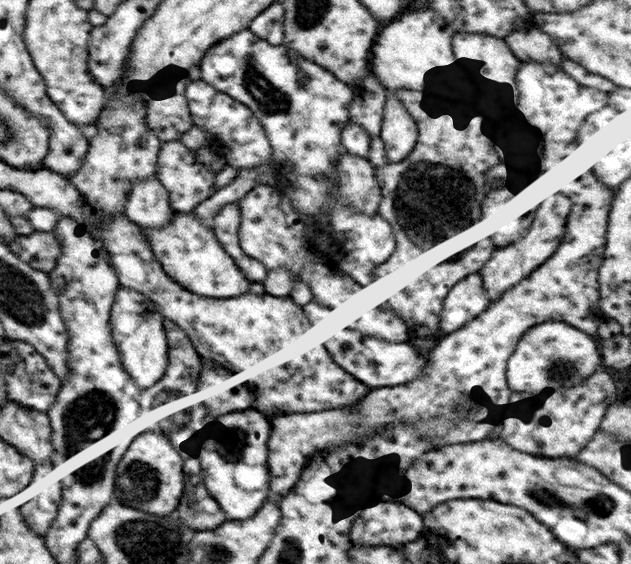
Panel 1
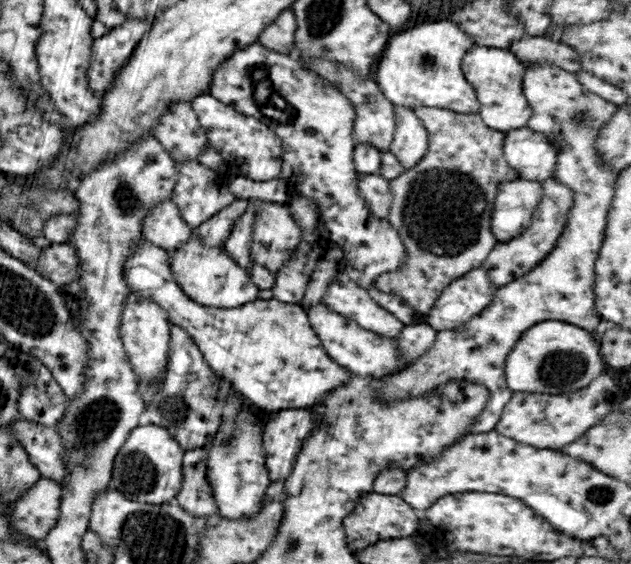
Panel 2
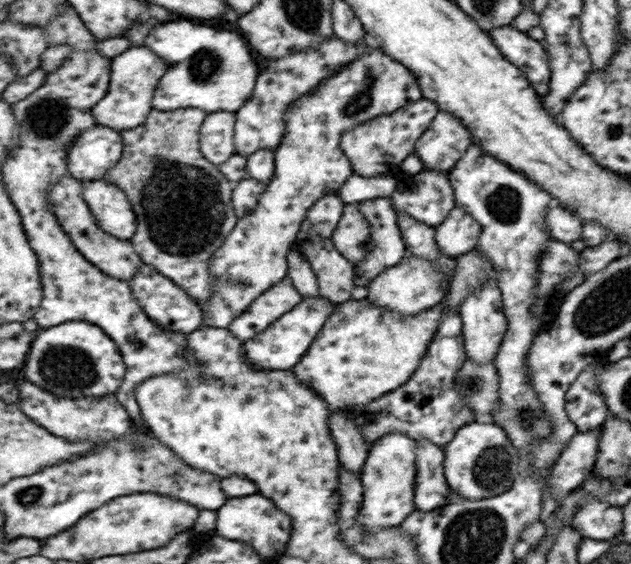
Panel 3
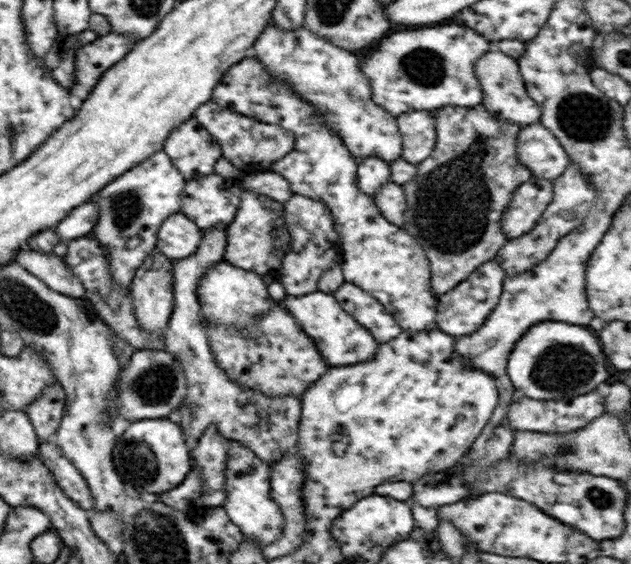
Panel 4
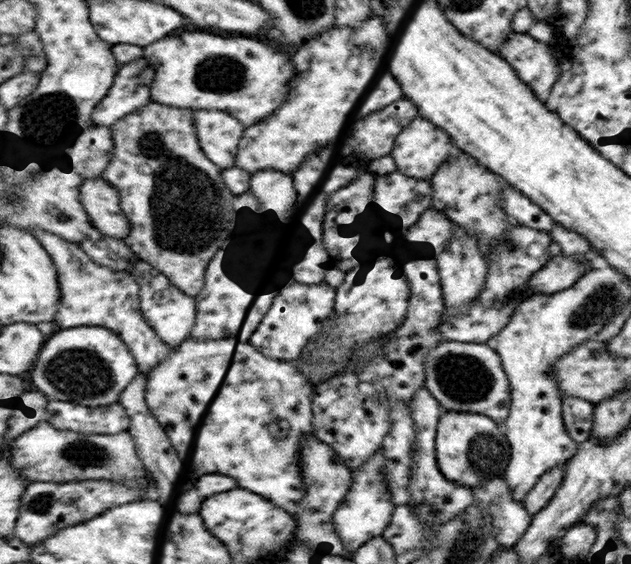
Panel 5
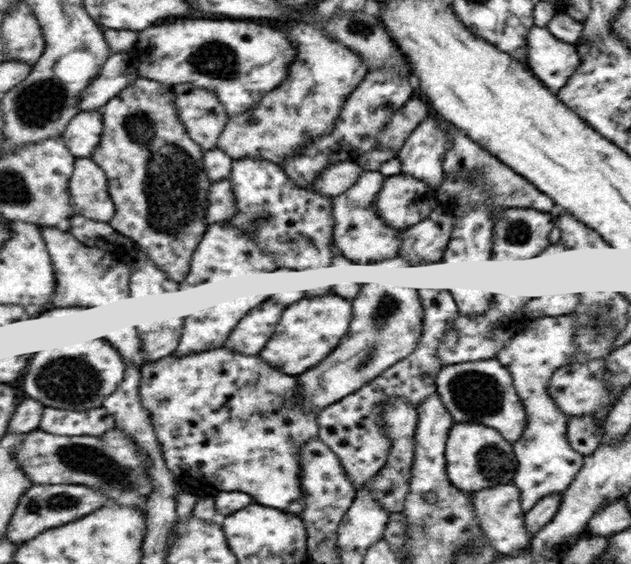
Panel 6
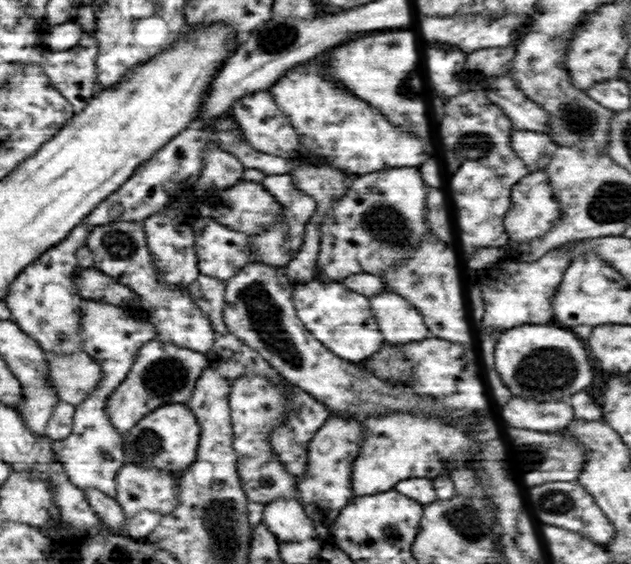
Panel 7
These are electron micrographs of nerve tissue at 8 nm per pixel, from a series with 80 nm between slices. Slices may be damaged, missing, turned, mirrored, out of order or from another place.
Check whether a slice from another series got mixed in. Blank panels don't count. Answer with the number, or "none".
none

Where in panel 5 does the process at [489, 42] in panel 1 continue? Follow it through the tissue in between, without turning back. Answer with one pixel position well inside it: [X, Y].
[129, 92]

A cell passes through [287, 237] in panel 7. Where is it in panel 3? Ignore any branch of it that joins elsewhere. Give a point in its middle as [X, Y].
[386, 248]

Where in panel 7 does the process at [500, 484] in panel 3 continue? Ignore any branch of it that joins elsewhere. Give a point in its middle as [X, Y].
[167, 439]

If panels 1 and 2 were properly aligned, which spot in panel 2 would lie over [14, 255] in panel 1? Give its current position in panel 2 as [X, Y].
[21, 267]

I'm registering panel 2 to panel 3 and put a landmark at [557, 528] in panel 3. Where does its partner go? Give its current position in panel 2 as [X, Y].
[73, 528]

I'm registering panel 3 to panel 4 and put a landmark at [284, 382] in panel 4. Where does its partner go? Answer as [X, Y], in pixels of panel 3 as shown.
[346, 382]

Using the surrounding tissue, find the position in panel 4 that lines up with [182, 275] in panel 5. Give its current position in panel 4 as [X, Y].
[457, 271]

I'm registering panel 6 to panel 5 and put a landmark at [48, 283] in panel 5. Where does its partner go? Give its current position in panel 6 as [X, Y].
[38, 266]

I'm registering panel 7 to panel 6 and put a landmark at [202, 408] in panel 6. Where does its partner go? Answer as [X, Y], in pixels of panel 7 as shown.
[445, 393]

